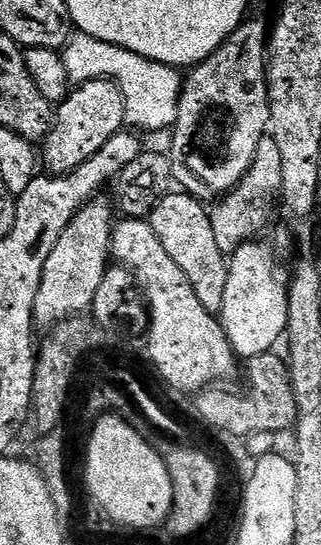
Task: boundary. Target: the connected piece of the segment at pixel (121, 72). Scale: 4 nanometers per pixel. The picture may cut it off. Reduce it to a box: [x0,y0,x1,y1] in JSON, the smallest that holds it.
[61,31,183,133]

